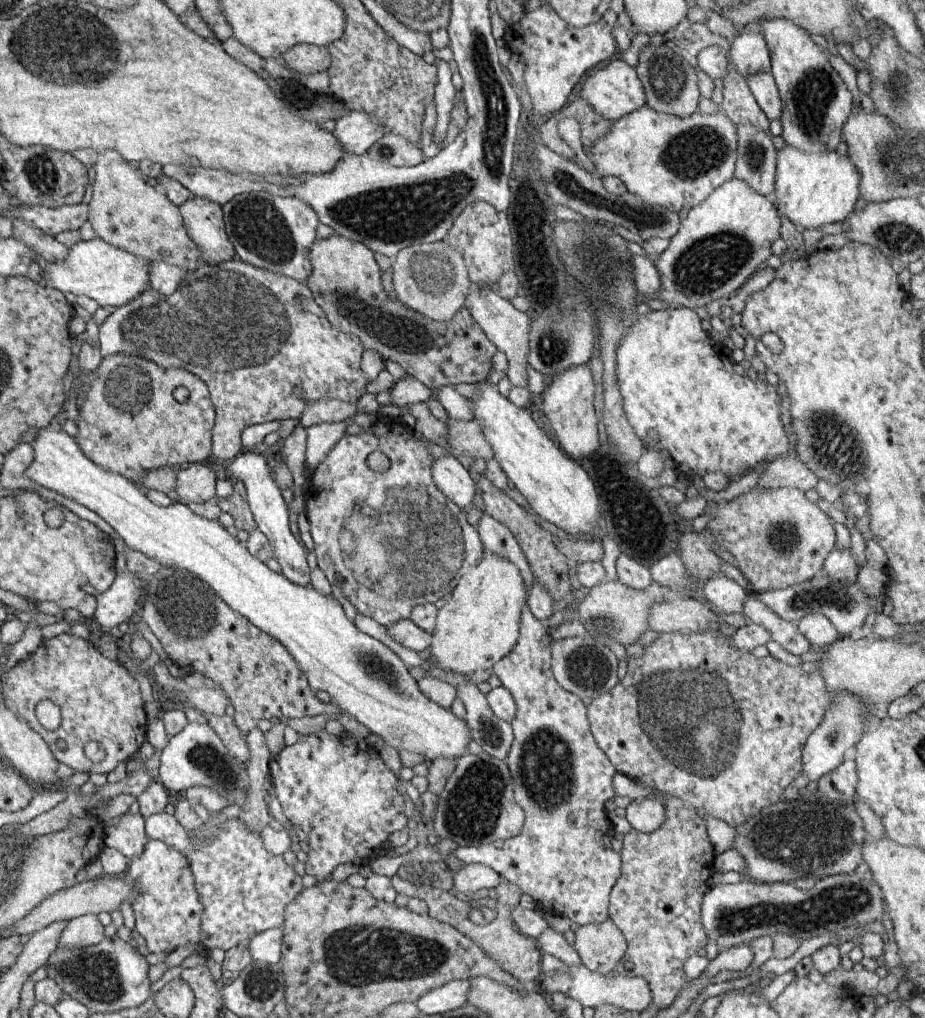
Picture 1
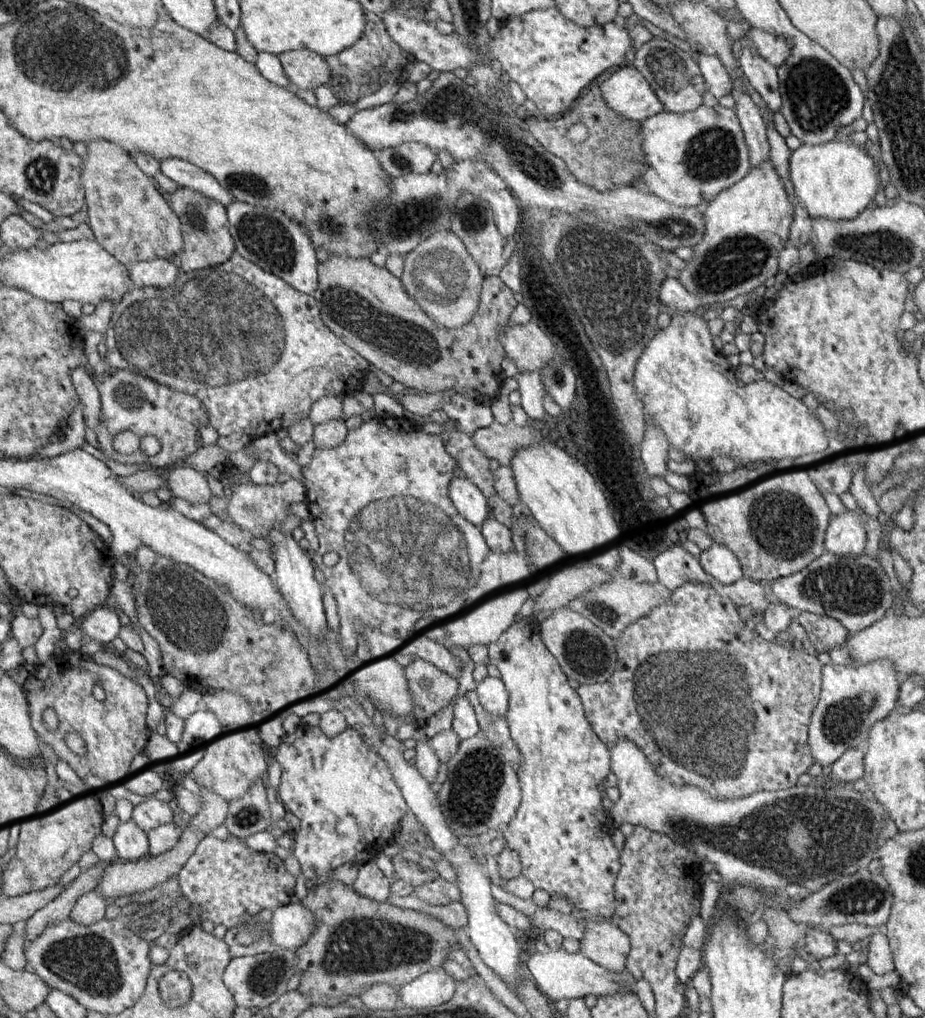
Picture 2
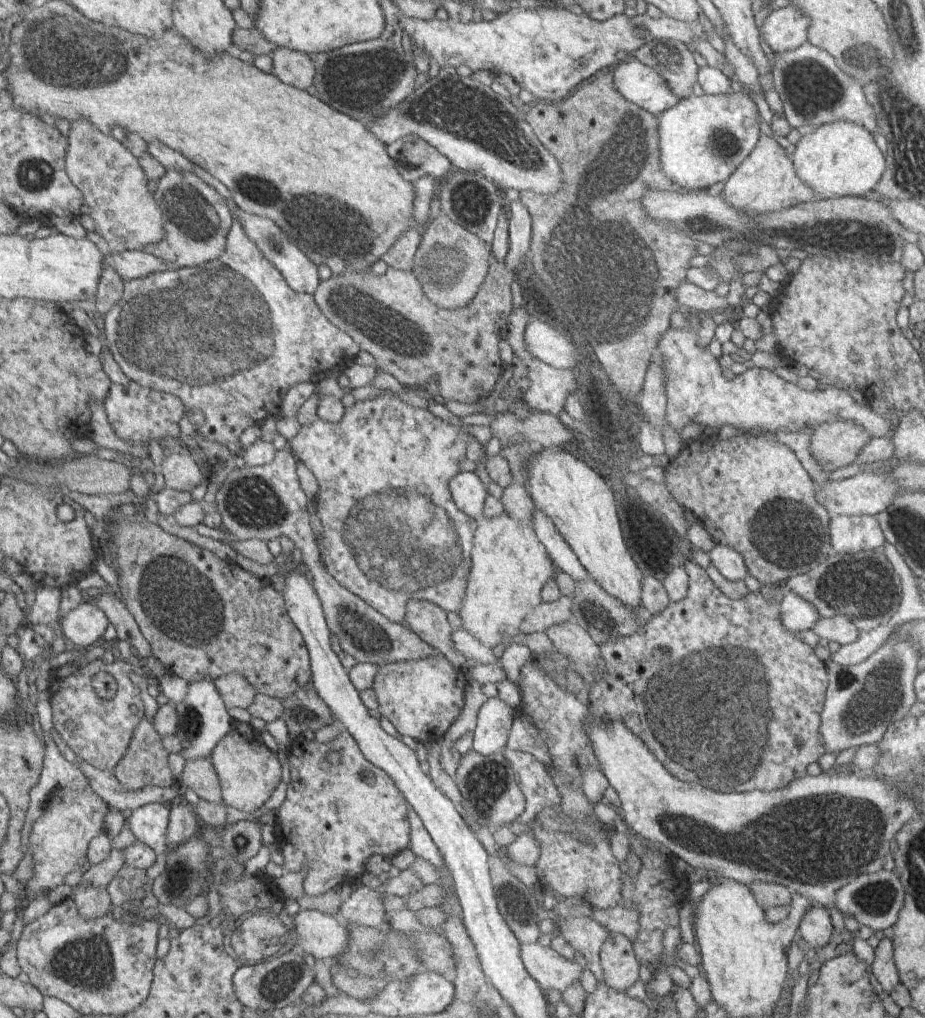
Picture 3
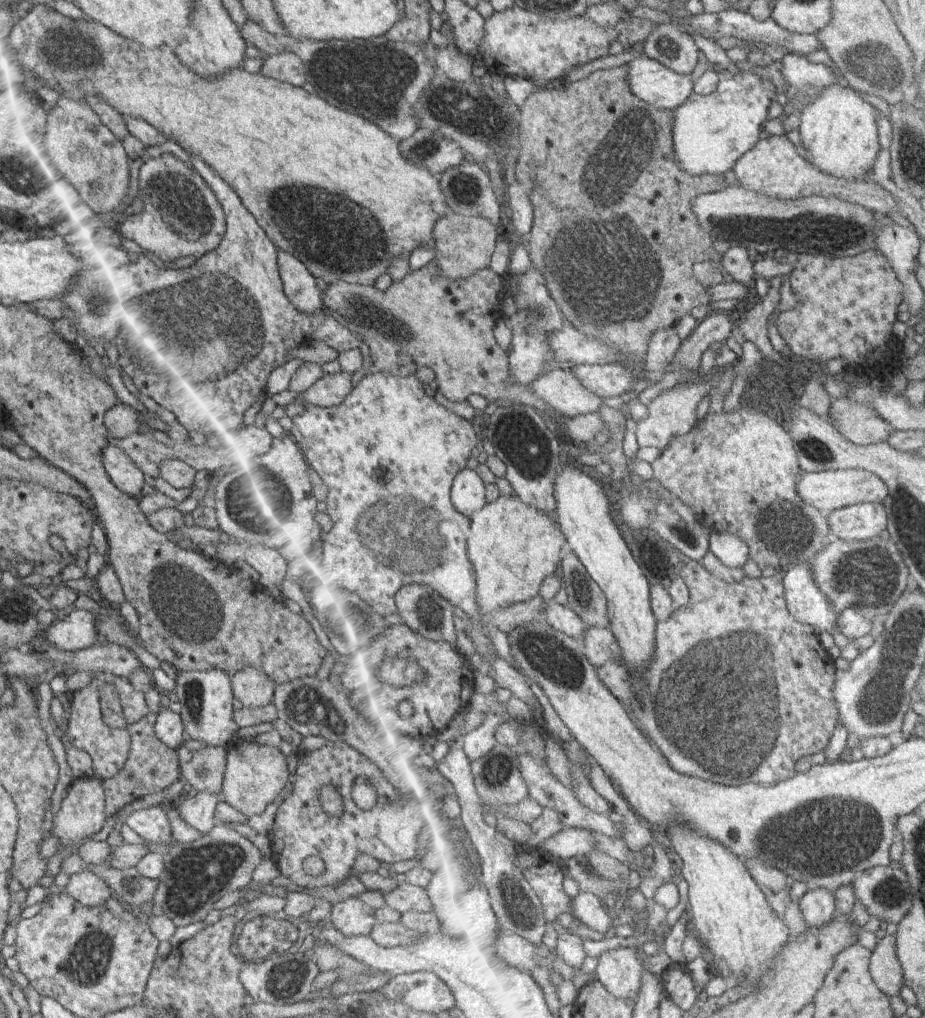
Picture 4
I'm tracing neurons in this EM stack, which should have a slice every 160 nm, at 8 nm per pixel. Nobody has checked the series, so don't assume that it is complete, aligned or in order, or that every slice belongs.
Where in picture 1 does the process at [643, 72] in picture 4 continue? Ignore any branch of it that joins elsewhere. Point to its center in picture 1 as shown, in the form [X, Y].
[614, 92]

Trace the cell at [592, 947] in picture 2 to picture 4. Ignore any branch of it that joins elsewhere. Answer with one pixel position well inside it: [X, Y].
[619, 970]

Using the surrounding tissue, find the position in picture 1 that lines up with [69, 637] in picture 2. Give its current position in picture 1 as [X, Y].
[66, 630]

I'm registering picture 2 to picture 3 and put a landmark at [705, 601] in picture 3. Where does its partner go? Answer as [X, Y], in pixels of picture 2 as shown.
[701, 590]

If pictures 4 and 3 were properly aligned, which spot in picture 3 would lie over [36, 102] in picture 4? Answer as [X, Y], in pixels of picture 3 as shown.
[39, 105]

